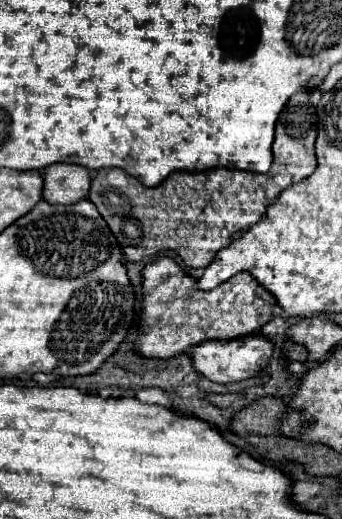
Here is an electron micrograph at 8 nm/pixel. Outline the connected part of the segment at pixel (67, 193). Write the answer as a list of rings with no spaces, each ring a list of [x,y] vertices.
[[[54,164],[44,168],[44,200],[50,204],[74,204],[88,198],[90,170],[78,164]]]

